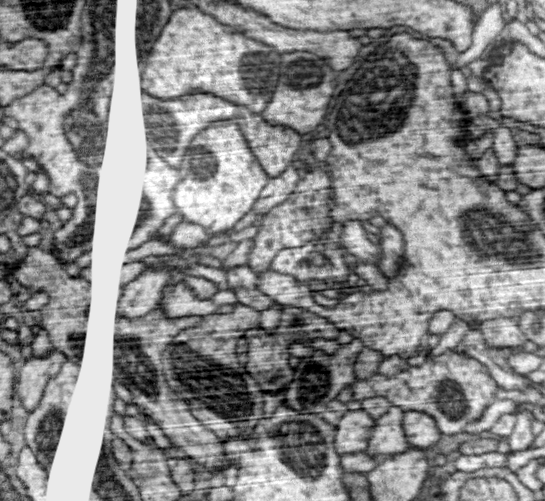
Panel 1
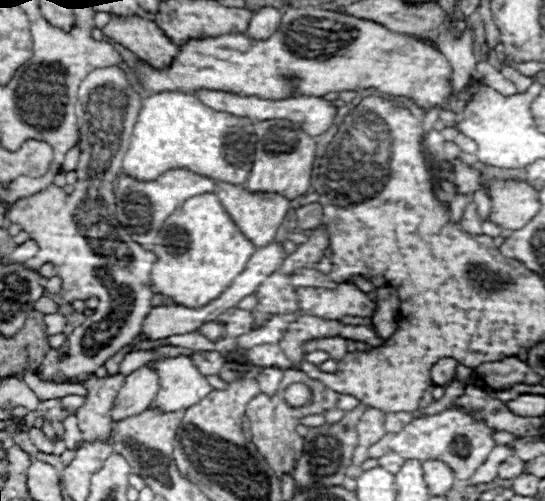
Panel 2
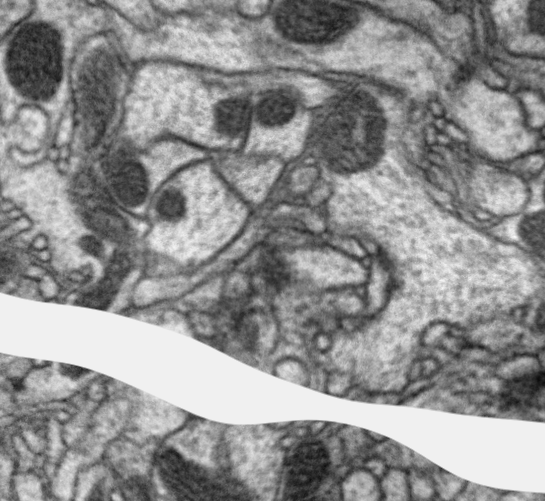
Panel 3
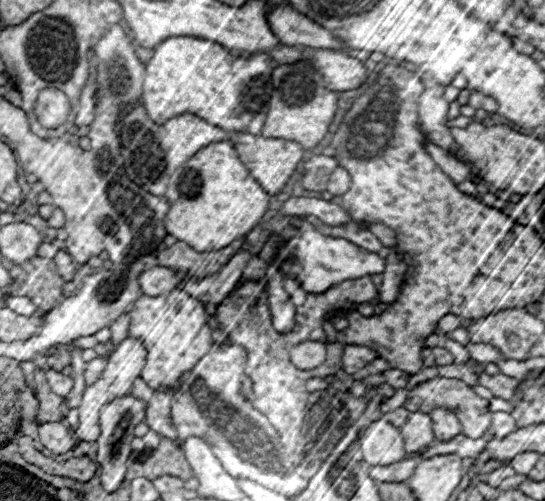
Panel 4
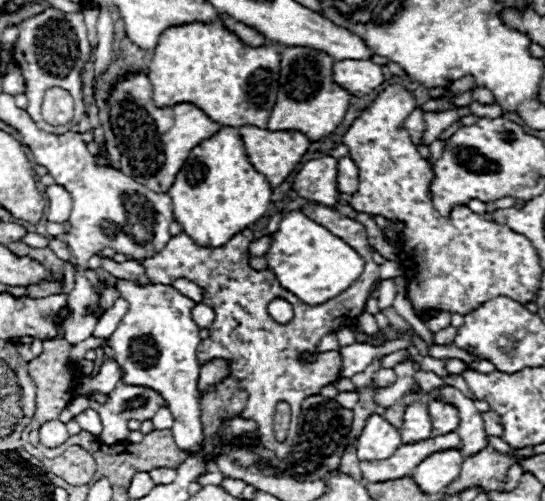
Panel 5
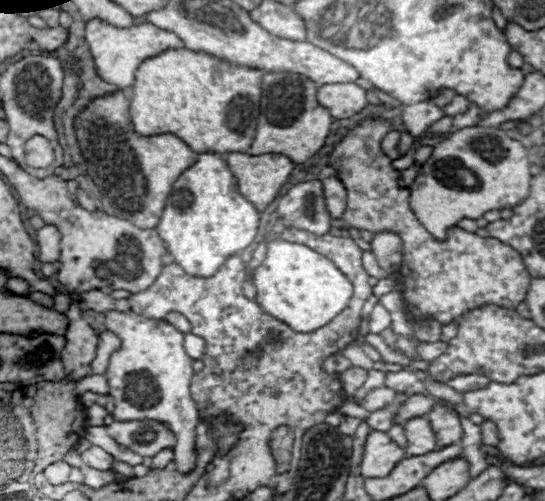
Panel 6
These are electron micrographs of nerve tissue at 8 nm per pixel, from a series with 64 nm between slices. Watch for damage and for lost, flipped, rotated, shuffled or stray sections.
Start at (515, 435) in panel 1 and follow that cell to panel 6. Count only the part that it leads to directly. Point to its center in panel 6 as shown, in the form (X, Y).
(512, 496)

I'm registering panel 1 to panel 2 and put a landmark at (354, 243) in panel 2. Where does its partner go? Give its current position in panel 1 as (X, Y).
(356, 181)

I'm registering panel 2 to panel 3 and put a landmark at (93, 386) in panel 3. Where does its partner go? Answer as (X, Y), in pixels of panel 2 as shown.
(112, 367)

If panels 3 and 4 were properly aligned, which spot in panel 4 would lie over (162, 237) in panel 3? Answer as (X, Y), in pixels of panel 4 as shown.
(179, 222)

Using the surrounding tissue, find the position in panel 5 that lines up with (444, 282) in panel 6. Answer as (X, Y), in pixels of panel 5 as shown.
(453, 267)

